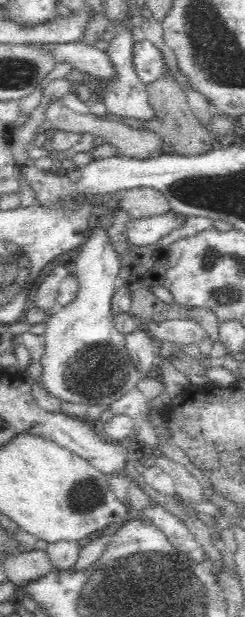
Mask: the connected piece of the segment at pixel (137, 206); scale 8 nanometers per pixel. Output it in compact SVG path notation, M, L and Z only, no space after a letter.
M137 187L123 193L119 208L125 208L134 219L159 216L159 214L165 214L171 210L166 197L155 188Z

